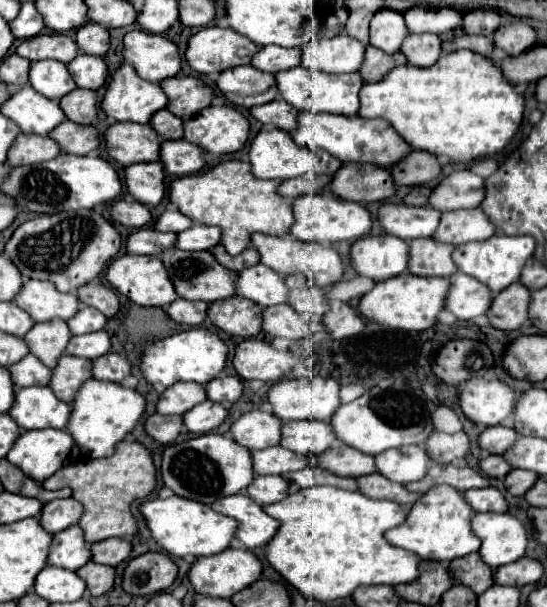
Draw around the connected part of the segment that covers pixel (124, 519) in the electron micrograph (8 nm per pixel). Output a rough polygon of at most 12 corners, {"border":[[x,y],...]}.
{"border":[[141,443],[67,465],[43,483],[71,487],[87,543],[133,539],[131,505],[157,485]]}

